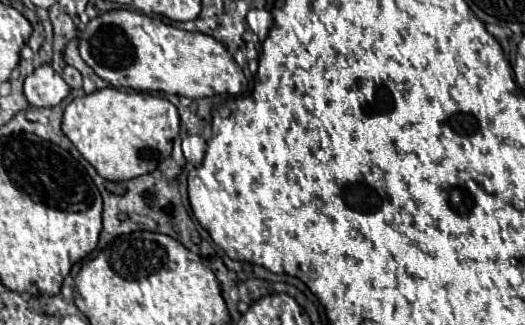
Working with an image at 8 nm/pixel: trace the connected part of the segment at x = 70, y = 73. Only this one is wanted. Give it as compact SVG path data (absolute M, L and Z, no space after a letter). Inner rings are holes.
M66 66L62 72L62 78L70 88L82 88L82 74L74 66Z

